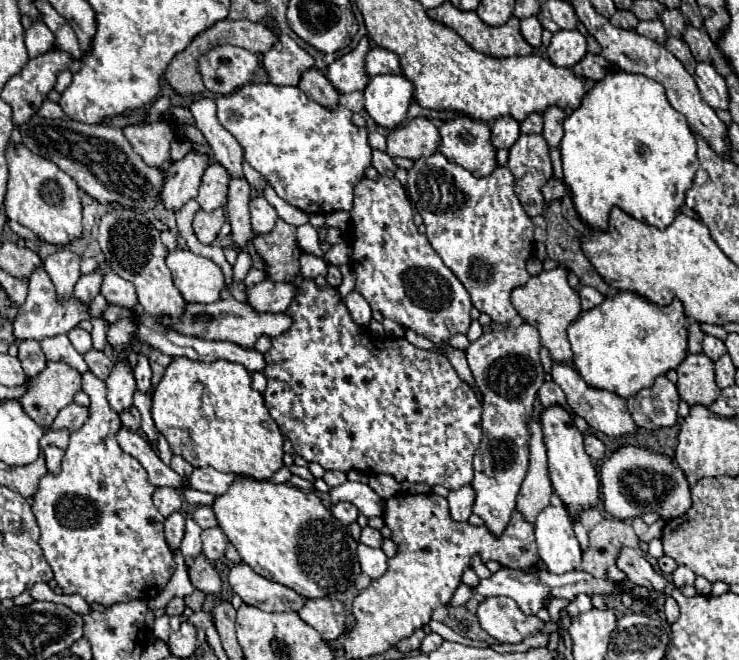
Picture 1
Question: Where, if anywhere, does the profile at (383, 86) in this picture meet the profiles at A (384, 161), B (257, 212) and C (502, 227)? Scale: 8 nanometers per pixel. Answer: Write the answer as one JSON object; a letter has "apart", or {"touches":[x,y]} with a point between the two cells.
{"A":"apart","B":"apart","C":"apart"}

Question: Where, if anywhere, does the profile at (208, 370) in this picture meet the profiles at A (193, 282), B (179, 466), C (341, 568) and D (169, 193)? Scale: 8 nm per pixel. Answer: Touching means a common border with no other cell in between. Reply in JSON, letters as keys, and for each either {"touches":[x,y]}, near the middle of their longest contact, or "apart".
{"A":"apart","B":{"touches":[184,459]},"C":{"touches":[252,478]},"D":"apart"}

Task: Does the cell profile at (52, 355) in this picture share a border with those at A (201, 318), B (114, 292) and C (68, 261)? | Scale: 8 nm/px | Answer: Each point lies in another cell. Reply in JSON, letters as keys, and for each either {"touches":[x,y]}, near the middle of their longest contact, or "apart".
{"A":"apart","B":"apart","C":"apart"}

